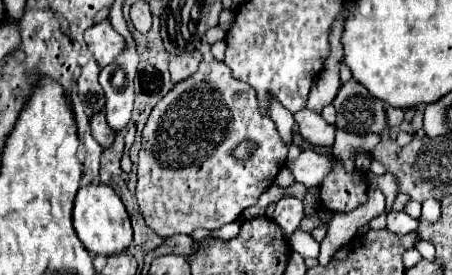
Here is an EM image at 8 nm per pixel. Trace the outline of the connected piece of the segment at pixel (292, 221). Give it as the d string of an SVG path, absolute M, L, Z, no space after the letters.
M283 195L277 201L273 221L285 231L285 237L291 237L291 233L297 229L299 221L303 219L303 203L291 195Z

